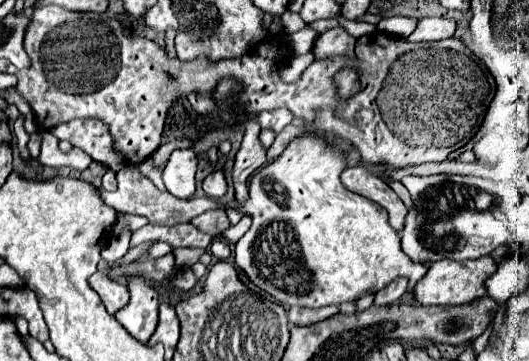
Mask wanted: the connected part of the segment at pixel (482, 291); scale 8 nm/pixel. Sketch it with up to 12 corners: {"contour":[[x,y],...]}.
{"contour":[[489,256],[433,262],[413,288],[421,306],[463,306],[487,296]]}

